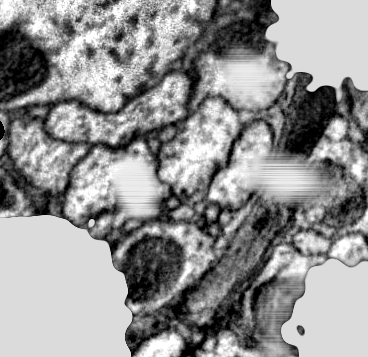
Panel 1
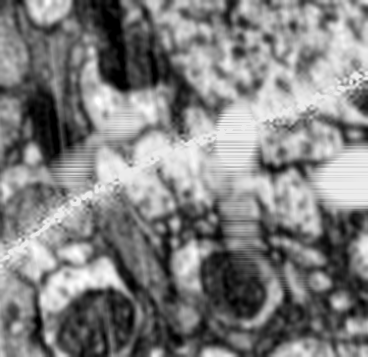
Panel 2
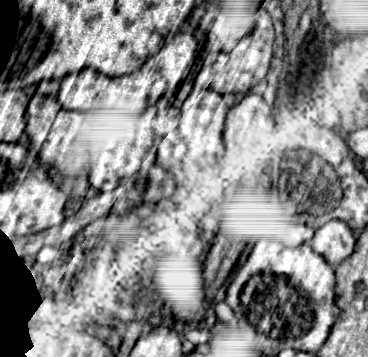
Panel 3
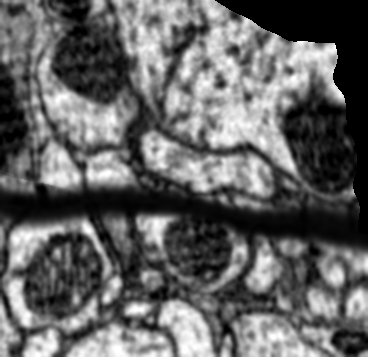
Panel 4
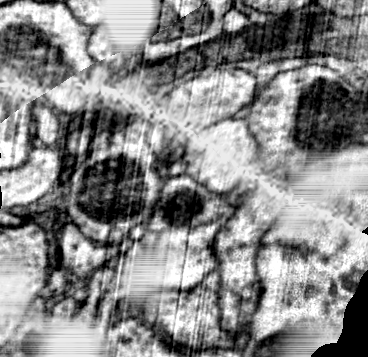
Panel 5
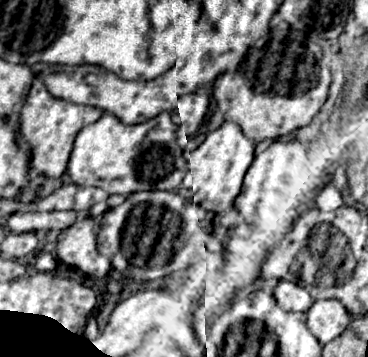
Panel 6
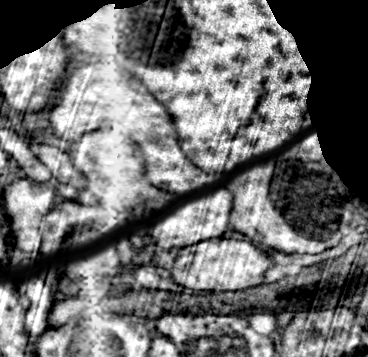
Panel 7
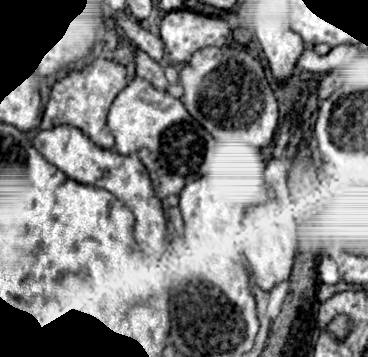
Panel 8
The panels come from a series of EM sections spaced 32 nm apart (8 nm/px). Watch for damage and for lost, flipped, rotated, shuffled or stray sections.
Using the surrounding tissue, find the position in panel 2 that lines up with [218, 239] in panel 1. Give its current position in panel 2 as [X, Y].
[167, 253]

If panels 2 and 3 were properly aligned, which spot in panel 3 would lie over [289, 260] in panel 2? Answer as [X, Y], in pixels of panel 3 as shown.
[102, 238]

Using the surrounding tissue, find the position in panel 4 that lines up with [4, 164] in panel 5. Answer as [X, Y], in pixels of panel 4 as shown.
[171, 354]

